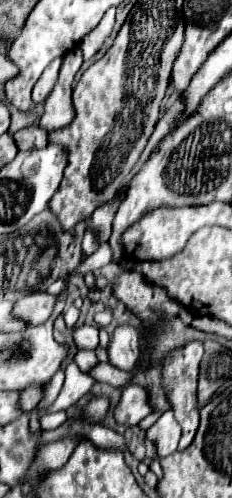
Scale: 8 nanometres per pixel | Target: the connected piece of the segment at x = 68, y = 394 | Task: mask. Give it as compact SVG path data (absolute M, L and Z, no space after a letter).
M69 362L69 366L65 368L65 384L63 384L57 400L49 408L41 410L41 414L43 412L53 412L53 410L67 410L81 396L85 396L93 388L93 384L95 384L93 376L81 372L75 362Z

